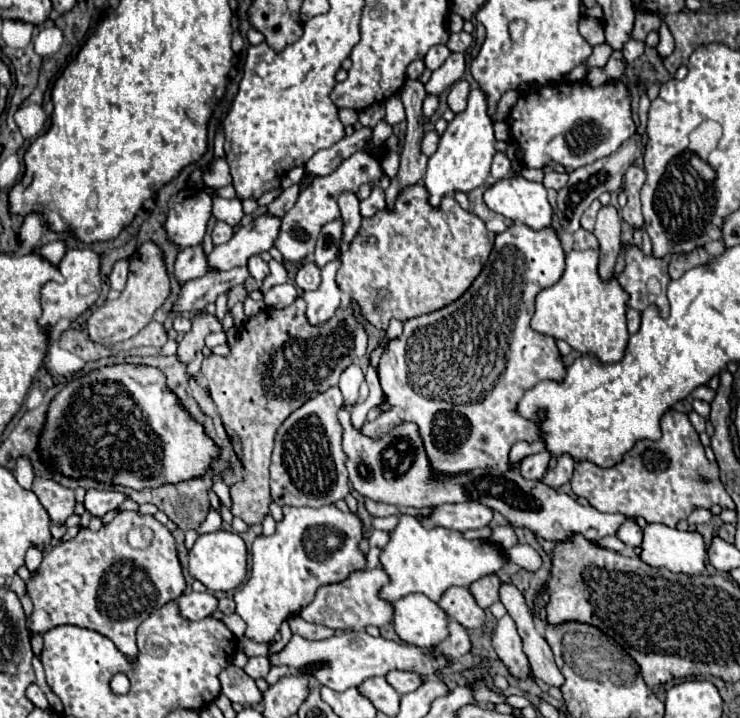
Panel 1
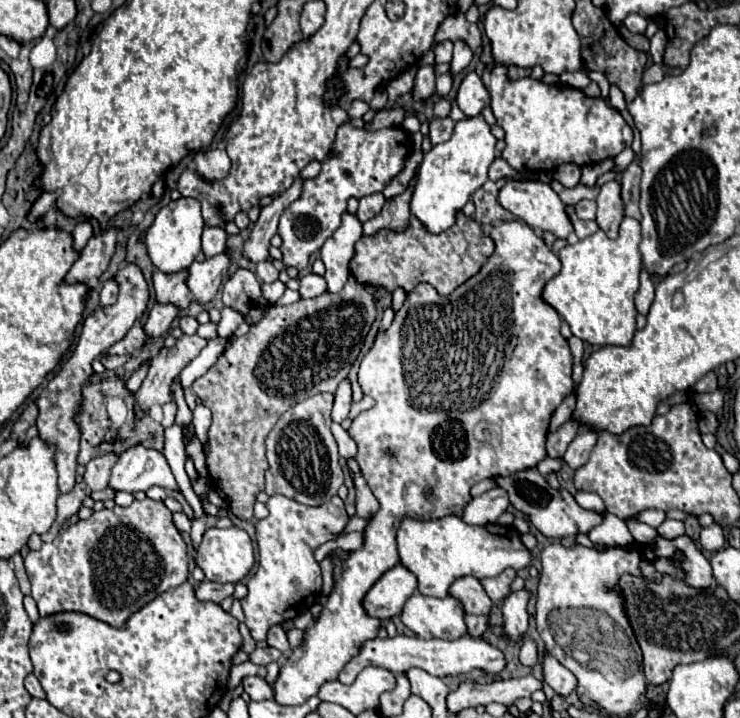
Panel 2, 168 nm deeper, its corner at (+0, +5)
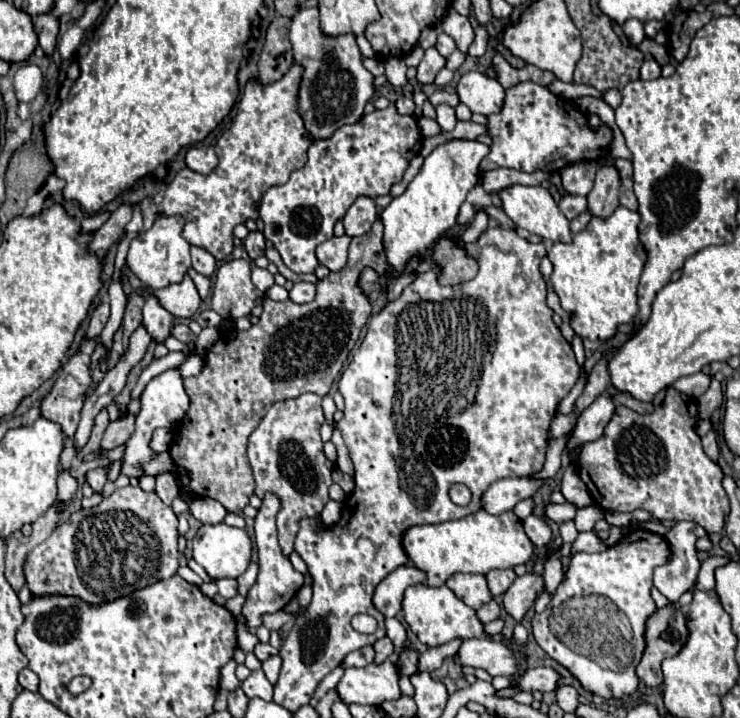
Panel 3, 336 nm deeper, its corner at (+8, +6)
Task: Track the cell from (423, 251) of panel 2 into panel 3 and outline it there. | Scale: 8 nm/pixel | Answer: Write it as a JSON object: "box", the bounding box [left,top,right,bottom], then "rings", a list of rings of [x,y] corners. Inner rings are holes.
{"box":[431,238,477,286],"rings":[[[439,238],[435,242],[435,250],[431,258],[439,264],[441,268],[439,282],[445,286],[467,282],[477,274],[477,260],[469,258],[463,248],[455,246],[453,240]]]}

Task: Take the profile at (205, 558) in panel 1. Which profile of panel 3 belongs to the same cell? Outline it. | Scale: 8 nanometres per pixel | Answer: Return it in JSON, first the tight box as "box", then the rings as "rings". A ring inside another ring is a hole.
{"box":[193,524,251,578],"rings":[[[227,524],[201,526],[193,540],[193,558],[211,578],[237,578],[251,564],[251,538]]]}

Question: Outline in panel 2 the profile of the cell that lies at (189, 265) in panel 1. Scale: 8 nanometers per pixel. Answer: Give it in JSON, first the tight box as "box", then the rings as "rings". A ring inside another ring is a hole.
{"box":[153,271,191,309],"rings":[[[161,271],[153,273],[153,287],[159,303],[175,303],[185,309],[191,301],[187,291],[187,271],[177,271],[175,275],[163,275]]]}

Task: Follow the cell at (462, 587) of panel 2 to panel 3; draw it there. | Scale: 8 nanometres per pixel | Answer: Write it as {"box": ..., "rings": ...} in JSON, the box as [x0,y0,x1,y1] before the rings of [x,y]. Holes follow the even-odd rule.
{"box":[447,572,493,610],"rings":[[[457,572],[447,580],[447,586],[455,592],[457,598],[461,598],[467,606],[471,606],[475,610],[493,598],[487,588],[487,578],[483,574]]]}

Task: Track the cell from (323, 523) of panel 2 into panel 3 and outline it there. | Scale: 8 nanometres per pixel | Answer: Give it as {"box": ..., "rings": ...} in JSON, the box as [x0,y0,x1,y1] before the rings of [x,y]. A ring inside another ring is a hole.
{"box":[243,494,303,632],"rings":[[[267,494],[263,498],[263,504],[257,512],[255,518],[255,542],[257,542],[257,550],[259,550],[259,576],[255,586],[249,590],[247,594],[247,602],[243,606],[243,614],[247,618],[247,628],[251,632],[257,630],[257,626],[261,626],[261,616],[263,614],[273,614],[277,610],[281,610],[303,586],[303,576],[291,566],[289,558],[285,558],[281,554],[281,548],[277,544],[277,530],[275,530],[275,516],[279,512],[279,498],[275,494]]]}

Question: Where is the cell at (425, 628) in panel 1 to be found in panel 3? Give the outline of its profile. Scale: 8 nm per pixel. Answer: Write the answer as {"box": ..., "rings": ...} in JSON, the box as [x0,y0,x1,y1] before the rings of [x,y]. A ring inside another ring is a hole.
{"box":[403,584,503,648],"rings":[[[417,584],[417,586],[411,586],[407,588],[405,592],[405,598],[403,598],[403,614],[405,614],[405,622],[409,624],[409,628],[417,634],[417,638],[429,646],[429,648],[435,648],[435,646],[441,646],[441,644],[447,644],[455,638],[461,638],[461,640],[469,640],[469,638],[487,638],[487,640],[503,640],[503,634],[495,634],[495,636],[489,636],[485,632],[485,626],[483,622],[479,622],[477,618],[477,612],[473,608],[469,608],[465,602],[461,602],[451,588],[447,586],[439,586],[439,588],[431,588],[427,584]]]}

